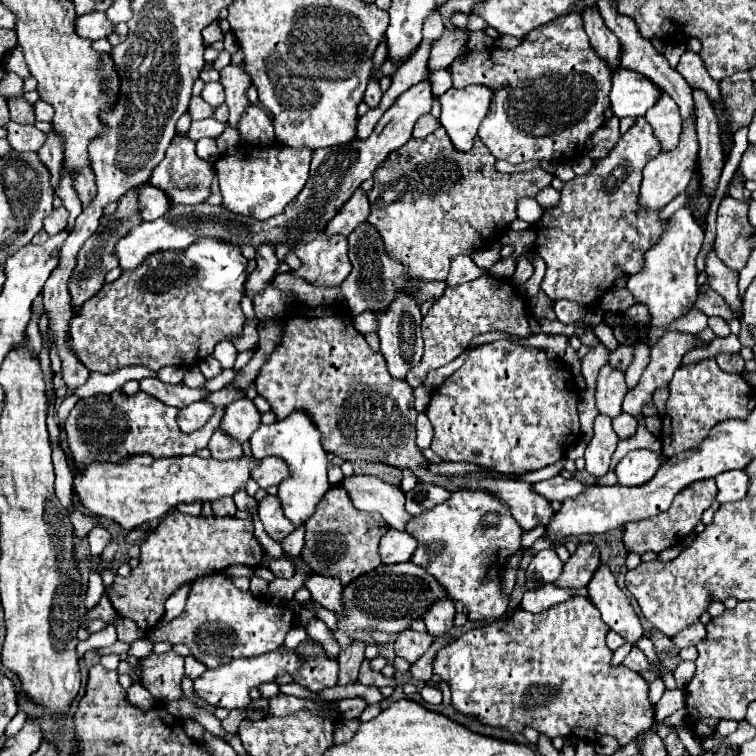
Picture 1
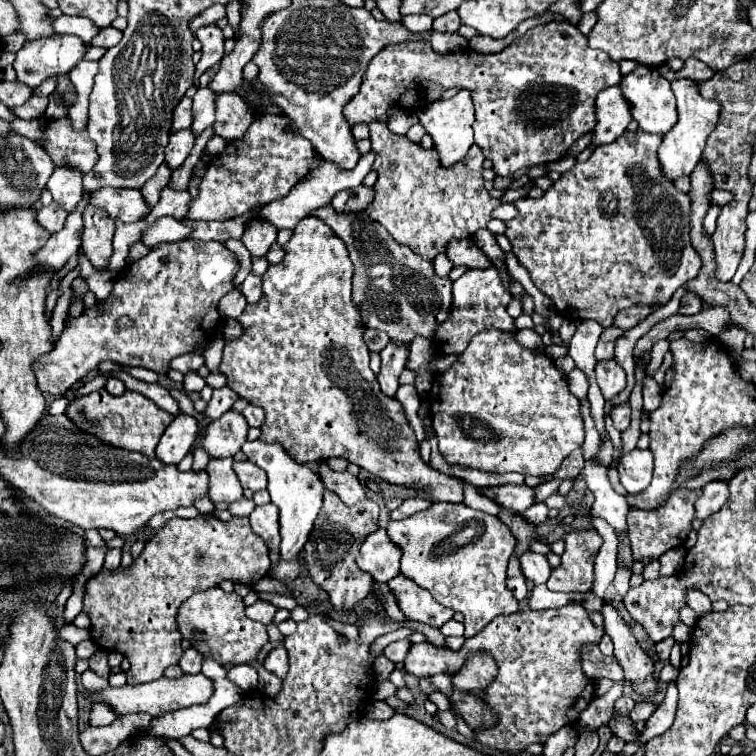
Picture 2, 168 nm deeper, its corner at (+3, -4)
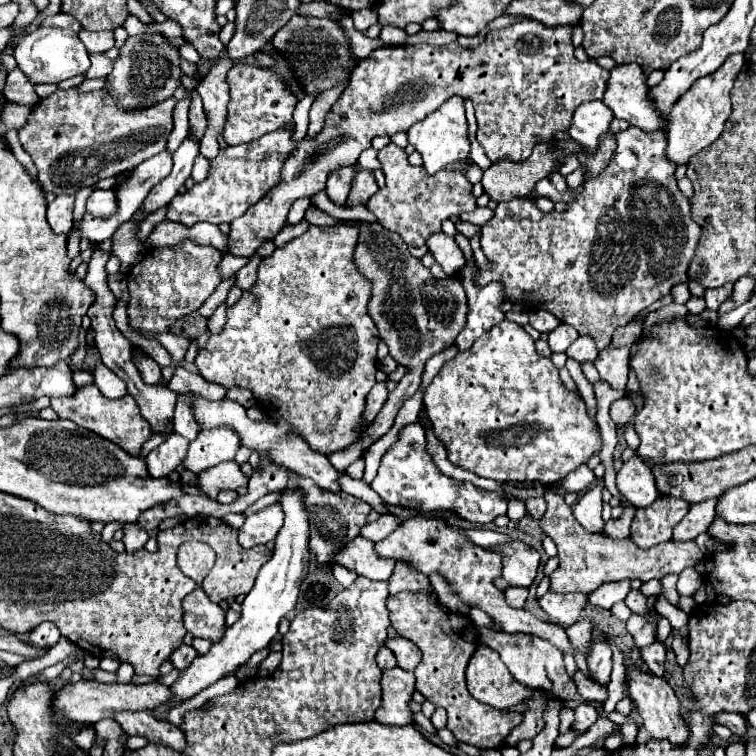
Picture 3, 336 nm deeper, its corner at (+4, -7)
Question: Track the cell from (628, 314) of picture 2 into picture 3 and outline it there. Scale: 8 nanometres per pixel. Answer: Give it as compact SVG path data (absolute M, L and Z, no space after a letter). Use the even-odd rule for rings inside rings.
M687 283L676 285L676 288L670 290L670 296L672 296L672 302L674 304L686 304L688 298L690 298L690 291Z

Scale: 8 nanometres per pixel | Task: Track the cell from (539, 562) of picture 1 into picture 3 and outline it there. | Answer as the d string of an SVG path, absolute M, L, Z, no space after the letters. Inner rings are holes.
M514 540L510 544L496 546L494 550L498 550L504 560L502 576L500 580L496 580L496 584L500 584L500 590L508 586L530 586L534 582L540 564L540 554L532 546Z

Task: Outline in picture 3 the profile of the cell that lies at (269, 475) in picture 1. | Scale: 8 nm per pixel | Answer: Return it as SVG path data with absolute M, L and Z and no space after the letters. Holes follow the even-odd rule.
M232 460L232 462L222 462L214 468L208 468L202 474L198 474L198 484L212 500L216 500L216 492L236 490L240 486L246 486L248 478L242 474L240 466Z

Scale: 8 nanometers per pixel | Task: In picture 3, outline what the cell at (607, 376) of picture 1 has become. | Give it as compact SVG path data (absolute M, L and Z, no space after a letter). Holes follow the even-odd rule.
M606 346L598 358L594 360L594 366L600 374L600 380L608 382L614 390L626 390L628 382L628 354L630 348L612 348Z

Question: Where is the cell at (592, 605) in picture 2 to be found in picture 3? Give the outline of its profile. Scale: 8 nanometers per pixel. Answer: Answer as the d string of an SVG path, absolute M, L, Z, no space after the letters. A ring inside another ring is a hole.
M586 618L586 620L578 620L572 628L566 630L566 634L568 634L568 638L572 640L572 646L574 646L574 657L577 666L579 670L588 677L591 677L591 674L583 654L588 646L588 640L590 640L592 630L594 630L594 624L592 624L588 618Z

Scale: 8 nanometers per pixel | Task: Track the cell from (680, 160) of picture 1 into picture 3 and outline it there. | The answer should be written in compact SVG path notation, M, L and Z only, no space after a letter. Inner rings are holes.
M736 54L730 56L726 60L724 66L720 66L714 74L708 74L700 80L696 80L696 84L692 84L674 104L668 116L668 130L666 130L666 138L668 138L668 146L666 146L666 158L680 166L680 164L688 164L688 160L698 154L702 148L710 146L724 130L724 124L732 112L730 108L730 90L732 90L732 82L736 78L736 72L740 72L740 68L744 66L746 58L744 54Z

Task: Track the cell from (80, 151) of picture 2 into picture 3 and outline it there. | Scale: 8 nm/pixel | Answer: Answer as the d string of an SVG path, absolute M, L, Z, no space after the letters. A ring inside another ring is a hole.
M74 88L56 90L48 100L40 100L26 122L26 126L18 132L22 148L32 156L38 168L38 180L42 182L44 192L54 194L76 194L82 186L92 186L102 178L116 176L116 172L126 172L126 168L136 168L140 162L150 156L162 152L166 148L166 140L172 132L172 114L176 108L176 98L164 100L164 104L156 104L146 108L144 112L120 112L114 108L112 100L102 94L102 90L78 94Z

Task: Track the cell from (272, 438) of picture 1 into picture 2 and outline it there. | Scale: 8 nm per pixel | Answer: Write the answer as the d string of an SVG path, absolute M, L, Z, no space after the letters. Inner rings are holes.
M247 441L243 445L243 453L247 455L247 459L255 465L259 465L261 469L265 469L267 477L269 477L269 485L267 491L271 495L271 501L279 507L279 525L281 525L281 543L279 543L279 563L273 567L271 571L271 579L287 585L289 581L297 579L301 573L301 563L299 563L299 553L305 545L305 541L309 539L309 533L313 529L313 521L323 505L323 483L319 479L317 473L313 473L307 465L299 465L295 463L285 449L281 449L281 445L273 443L263 443L263 441Z

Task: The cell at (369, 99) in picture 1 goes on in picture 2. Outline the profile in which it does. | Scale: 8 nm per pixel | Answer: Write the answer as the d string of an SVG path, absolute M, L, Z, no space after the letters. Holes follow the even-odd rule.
M371 123L371 151L377 153L377 161L373 169L379 173L375 183L375 199L369 203L367 213L373 221L379 221L401 245L411 247L413 253L421 255L427 261L433 261L435 255L445 253L445 247L451 239L465 239L473 237L477 229L483 229L487 221L491 221L491 211L499 205L499 199L489 197L483 187L483 153L477 145L473 145L463 161L453 167L439 165L435 149L423 149L417 143L411 143L407 137L393 135L385 123Z

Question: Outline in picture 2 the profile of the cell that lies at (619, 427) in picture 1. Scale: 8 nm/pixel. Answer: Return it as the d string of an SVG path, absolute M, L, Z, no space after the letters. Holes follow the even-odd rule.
M621 403L621 405L613 407L611 419L613 419L613 425L615 425L617 431L625 431L629 427L629 421L631 421L631 405Z

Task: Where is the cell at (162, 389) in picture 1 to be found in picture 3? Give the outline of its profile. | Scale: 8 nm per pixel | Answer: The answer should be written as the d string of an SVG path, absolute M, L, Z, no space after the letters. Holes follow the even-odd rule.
M70 365L73 371L73 380L77 387L93 384L93 375L86 370L77 369L75 366Z

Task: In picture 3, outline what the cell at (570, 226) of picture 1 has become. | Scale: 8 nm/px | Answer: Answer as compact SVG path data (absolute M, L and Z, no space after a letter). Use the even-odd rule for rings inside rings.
M630 126L627 130L616 134L617 148L615 153L604 172L600 172L598 176L590 176L582 182L582 192L574 198L574 202L566 204L564 212L542 212L538 210L538 206L528 198L516 198L510 202L500 202L496 208L494 218L482 228L482 238L480 238L480 246L482 252L486 254L486 258L490 262L494 262L494 268L480 268L480 276L476 278L478 284L488 284L492 280L498 280L506 286L506 300L516 302L522 292L528 292L530 296L530 304L544 308L548 312L552 312L556 318L560 318L560 322L570 324L578 330L578 334L588 334L594 336L596 348L604 350L604 346L610 344L612 332L616 328L626 326L640 310L652 306L654 302L658 302L660 298L664 298L672 286L688 282L688 266L696 254L698 242L700 242L700 232L702 228L692 220L692 212L690 212L690 204L688 200L682 196L682 192L676 186L676 178L674 178L674 164L668 164L668 160L664 160L664 144L666 144L666 134L664 130L656 130L656 132L644 132L640 128Z

